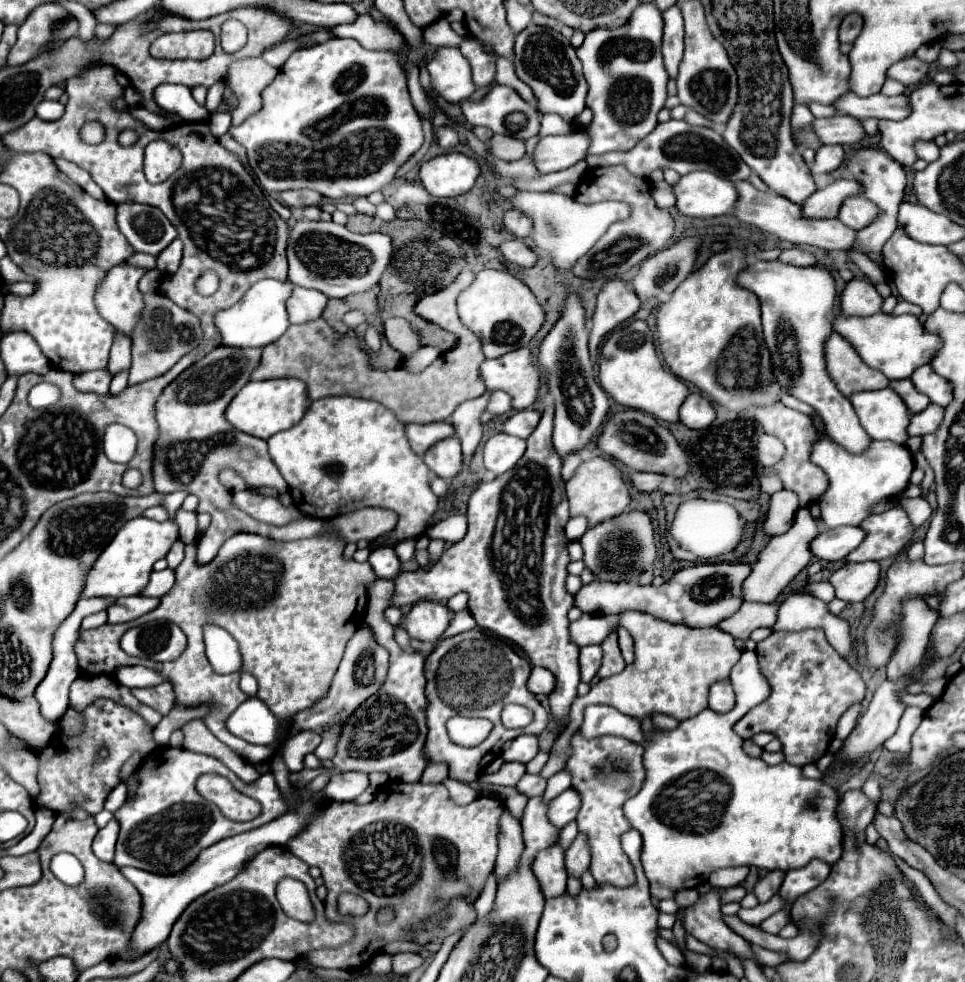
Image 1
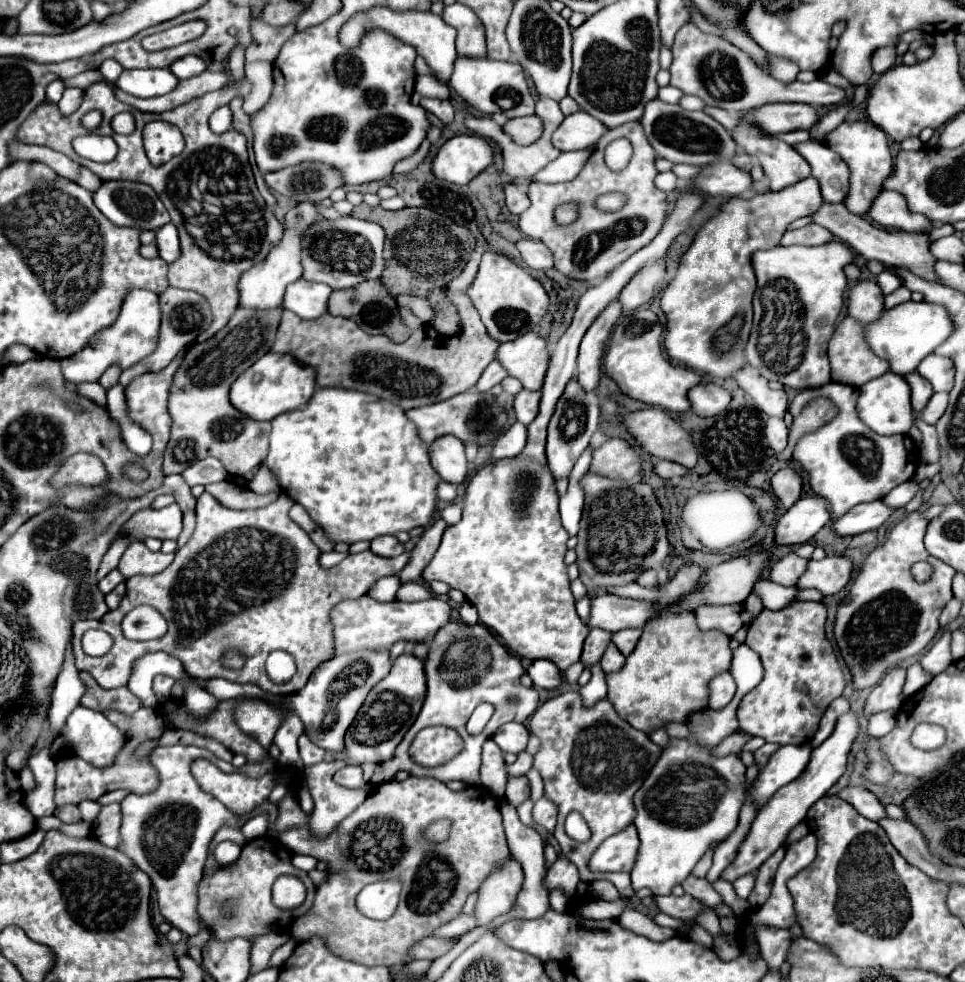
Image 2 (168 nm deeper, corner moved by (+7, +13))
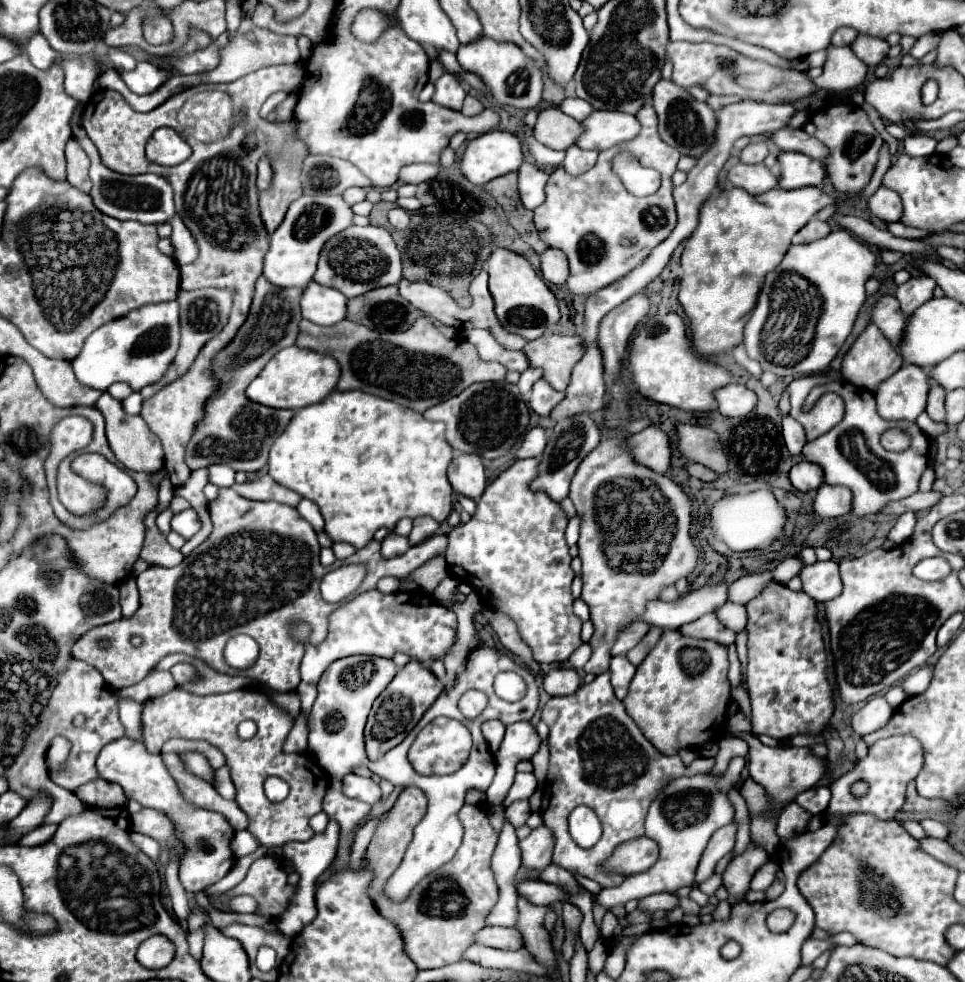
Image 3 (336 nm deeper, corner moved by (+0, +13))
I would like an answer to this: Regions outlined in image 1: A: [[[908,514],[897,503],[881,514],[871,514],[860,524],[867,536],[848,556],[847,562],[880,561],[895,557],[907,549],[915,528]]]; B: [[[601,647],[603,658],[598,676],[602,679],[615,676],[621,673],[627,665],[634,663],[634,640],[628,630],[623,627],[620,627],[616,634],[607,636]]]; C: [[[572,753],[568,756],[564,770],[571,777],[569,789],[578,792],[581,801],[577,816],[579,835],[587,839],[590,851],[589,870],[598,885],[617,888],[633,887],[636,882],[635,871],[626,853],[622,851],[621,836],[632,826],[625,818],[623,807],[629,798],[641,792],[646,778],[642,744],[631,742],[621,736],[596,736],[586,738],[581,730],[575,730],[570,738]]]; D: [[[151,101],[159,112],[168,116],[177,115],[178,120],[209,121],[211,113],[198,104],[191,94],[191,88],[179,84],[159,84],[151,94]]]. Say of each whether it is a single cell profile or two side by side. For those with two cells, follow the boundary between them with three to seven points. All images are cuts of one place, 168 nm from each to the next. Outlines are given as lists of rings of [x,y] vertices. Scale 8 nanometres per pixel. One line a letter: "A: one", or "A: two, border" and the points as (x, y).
A: one
B: two, border (616, 634), (618, 647), (627, 664)
C: one
D: one

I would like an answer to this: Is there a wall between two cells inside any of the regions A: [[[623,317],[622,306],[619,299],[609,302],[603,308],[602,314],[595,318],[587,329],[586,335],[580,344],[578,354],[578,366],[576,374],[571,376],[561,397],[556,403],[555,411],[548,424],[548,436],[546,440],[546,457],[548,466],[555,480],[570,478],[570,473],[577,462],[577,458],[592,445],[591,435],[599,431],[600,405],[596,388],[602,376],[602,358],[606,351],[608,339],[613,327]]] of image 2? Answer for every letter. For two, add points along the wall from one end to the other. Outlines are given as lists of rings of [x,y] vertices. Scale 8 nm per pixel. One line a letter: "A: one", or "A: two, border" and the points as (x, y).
A: two, border (575, 375), (578, 384), (585, 390), (595, 390)

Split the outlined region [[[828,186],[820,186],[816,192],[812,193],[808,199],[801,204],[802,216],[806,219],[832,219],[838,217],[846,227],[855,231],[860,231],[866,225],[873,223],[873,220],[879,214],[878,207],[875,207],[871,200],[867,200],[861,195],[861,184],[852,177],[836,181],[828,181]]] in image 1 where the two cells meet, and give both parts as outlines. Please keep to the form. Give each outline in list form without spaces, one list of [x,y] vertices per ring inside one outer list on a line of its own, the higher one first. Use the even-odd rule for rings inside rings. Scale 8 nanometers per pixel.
[[[844,177],[844,179],[836,181],[828,181],[828,186],[820,186],[816,192],[812,193],[808,199],[801,204],[802,216],[806,219],[832,219],[838,216],[840,205],[847,196],[861,195],[861,184],[852,177]]]
[[[854,195],[844,199],[837,217],[846,227],[860,231],[873,223],[878,214],[878,207],[871,200],[867,200],[864,195]]]

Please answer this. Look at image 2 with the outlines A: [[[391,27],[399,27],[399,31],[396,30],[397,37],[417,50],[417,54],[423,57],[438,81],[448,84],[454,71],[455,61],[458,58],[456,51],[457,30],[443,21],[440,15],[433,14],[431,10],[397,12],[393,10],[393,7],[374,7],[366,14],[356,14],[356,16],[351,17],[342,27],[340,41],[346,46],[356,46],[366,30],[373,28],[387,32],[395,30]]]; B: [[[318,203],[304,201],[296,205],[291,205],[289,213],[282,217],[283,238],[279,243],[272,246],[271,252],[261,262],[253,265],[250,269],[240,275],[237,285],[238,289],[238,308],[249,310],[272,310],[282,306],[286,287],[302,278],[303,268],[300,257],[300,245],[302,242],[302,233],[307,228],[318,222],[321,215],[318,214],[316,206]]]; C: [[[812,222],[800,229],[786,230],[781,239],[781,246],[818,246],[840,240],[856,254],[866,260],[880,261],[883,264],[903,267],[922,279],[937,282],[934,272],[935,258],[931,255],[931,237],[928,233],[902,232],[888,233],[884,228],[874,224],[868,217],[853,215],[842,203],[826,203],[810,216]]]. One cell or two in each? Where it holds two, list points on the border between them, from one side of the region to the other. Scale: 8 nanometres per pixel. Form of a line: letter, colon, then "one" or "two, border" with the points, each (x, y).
A: one
B: one
C: two, border (812, 222), (823, 226), (835, 238)

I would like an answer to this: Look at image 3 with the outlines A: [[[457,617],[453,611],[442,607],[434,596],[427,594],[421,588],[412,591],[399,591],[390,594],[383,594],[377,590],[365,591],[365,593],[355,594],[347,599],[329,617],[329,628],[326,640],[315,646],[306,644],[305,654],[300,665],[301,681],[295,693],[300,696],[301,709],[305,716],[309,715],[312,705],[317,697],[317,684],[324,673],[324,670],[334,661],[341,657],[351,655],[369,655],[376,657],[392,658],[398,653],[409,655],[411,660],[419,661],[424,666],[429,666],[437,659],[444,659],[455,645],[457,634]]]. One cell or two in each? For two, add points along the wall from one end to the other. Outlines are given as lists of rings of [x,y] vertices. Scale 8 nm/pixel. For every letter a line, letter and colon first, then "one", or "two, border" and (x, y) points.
A: one

